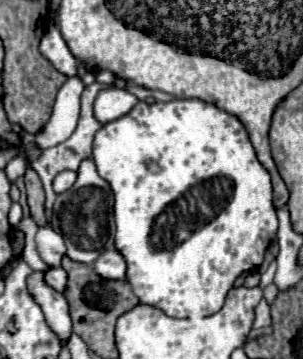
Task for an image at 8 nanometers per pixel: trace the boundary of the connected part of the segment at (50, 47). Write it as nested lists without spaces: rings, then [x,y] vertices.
[[[50,26],[40,42],[40,52],[56,66],[56,70],[62,70],[66,76],[78,74],[78,60],[70,52],[66,40],[62,38],[58,26]]]

